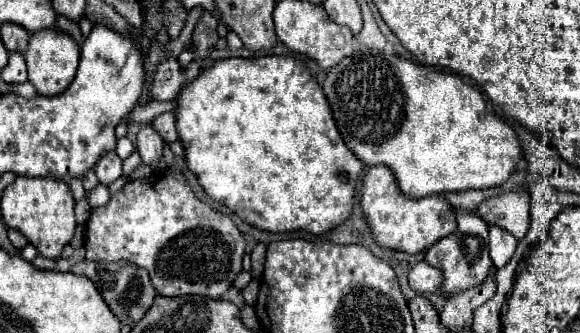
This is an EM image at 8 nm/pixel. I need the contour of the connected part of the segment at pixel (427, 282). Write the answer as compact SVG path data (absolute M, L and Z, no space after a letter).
M424 260L418 262L410 274L408 274L408 284L412 290L420 292L420 294L430 294L430 292L436 292L438 286L440 286L440 280L442 280L442 272L432 268L430 264L426 264Z

